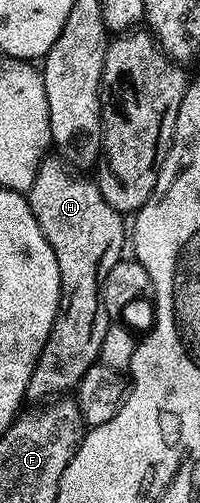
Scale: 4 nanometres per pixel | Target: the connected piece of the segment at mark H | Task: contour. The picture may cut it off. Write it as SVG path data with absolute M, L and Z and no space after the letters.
M59 155L45 156L40 162L40 169L32 178L32 186L27 189L26 196L30 211L34 211L34 219L38 219L38 227L42 235L50 243L54 251L54 259L58 259L58 275L60 276L60 310L52 324L50 335L42 347L36 360L34 371L30 375L27 400L43 402L45 399L56 399L68 395L79 385L82 375L90 371L92 365L100 360L102 341L110 326L110 318L102 303L100 285L106 283L106 275L110 275L110 267L120 260L123 237L126 234L125 218L106 199L102 199L102 191L95 180L92 181L83 172L69 166Z

